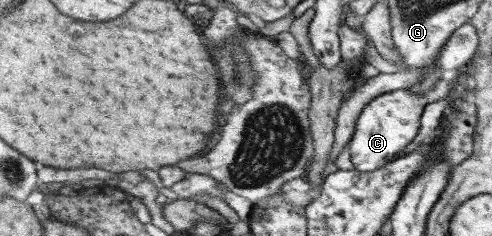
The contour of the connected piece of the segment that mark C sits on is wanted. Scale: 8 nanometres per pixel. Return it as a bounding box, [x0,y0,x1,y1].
[348,60,474,173]

